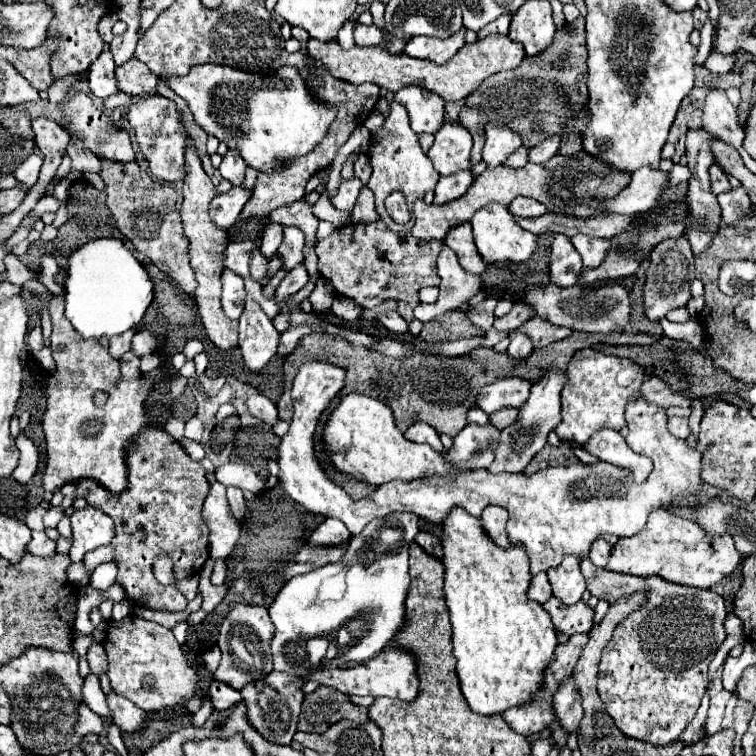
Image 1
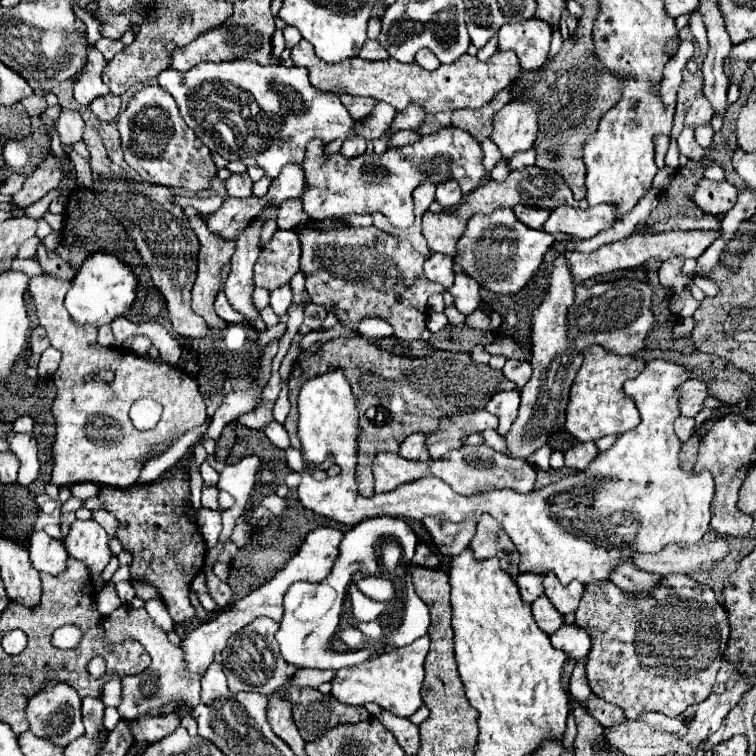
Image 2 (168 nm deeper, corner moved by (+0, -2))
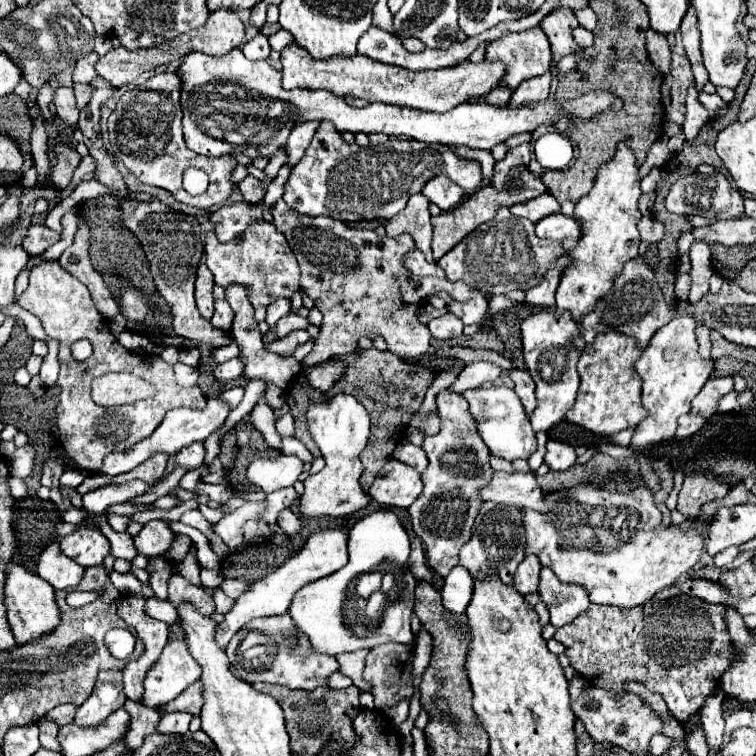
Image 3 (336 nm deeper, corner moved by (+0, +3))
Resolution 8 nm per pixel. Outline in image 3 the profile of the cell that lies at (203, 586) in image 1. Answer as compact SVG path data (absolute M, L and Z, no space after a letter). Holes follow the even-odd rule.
M227 578L223 584L221 584L221 590L229 596L229 598L239 598L245 590L249 588L249 584L245 584L245 582L241 582L241 580L233 580L233 578Z

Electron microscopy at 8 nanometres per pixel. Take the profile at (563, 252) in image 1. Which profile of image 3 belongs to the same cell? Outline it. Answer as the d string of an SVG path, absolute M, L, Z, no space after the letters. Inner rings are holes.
M543 310L531 314L521 322L521 340L523 340L523 356L527 362L527 370L537 384L537 408L531 412L529 420L535 432L547 432L553 424L563 420L565 412L573 406L577 390L579 390L579 374L577 362L581 350L573 344L573 338L579 336L577 322L571 320L569 312L555 316L551 310Z

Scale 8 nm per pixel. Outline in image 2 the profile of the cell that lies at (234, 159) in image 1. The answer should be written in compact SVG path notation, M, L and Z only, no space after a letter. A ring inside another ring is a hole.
M231 175L231 179L227 179L225 185L229 197L251 197L253 181L249 179L249 175Z

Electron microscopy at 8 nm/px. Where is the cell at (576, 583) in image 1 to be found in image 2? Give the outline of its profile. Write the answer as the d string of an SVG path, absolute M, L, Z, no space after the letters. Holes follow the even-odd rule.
M547 573L543 585L545 585L545 595L549 597L551 605L559 613L569 615L569 613L577 611L577 605L583 597L583 591L585 591L583 585L579 585L577 581L571 581L569 585L561 585L559 579L555 577L555 573Z

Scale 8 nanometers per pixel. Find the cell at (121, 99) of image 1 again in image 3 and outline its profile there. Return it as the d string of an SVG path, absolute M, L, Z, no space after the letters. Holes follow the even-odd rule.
M75 84L75 98L79 108L83 108L91 100L91 92L93 92L91 84Z

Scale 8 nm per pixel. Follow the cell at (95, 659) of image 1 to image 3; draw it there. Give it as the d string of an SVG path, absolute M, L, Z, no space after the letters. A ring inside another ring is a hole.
M127 700L123 704L123 708L129 712L129 716L133 718L131 722L131 730L127 732L125 736L125 742L127 742L127 748L129 750L137 750L141 744L143 744L143 738L147 734L153 734L155 732L155 726L159 722L159 714L147 706L141 706L137 702L131 702Z

